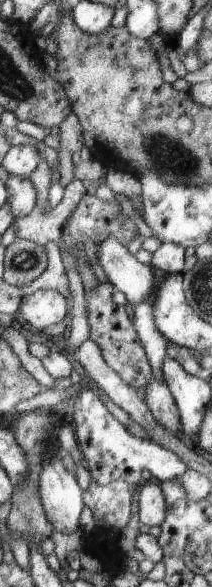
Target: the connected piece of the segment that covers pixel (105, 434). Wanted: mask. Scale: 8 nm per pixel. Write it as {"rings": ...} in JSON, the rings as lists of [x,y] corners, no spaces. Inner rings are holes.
{"rings":[[[84,387],[74,397],[71,419],[75,420],[75,434],[81,460],[91,472],[92,480],[106,485],[114,480],[124,480],[133,488],[143,483],[141,472],[149,470],[159,482],[177,479],[188,468],[174,452],[151,440],[130,434],[107,409],[94,387]]]}

